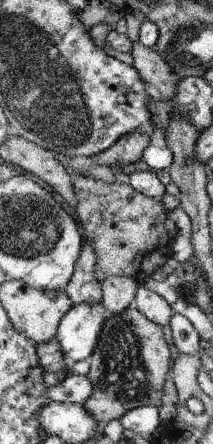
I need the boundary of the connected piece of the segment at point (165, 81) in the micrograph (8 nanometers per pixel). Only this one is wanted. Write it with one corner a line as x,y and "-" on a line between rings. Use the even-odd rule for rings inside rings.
139,42
133,43
130,54
132,55
132,66
140,75
140,78
151,83
159,91
163,102
171,100
176,94
176,85
180,80
169,68
169,65
153,48
145,47

